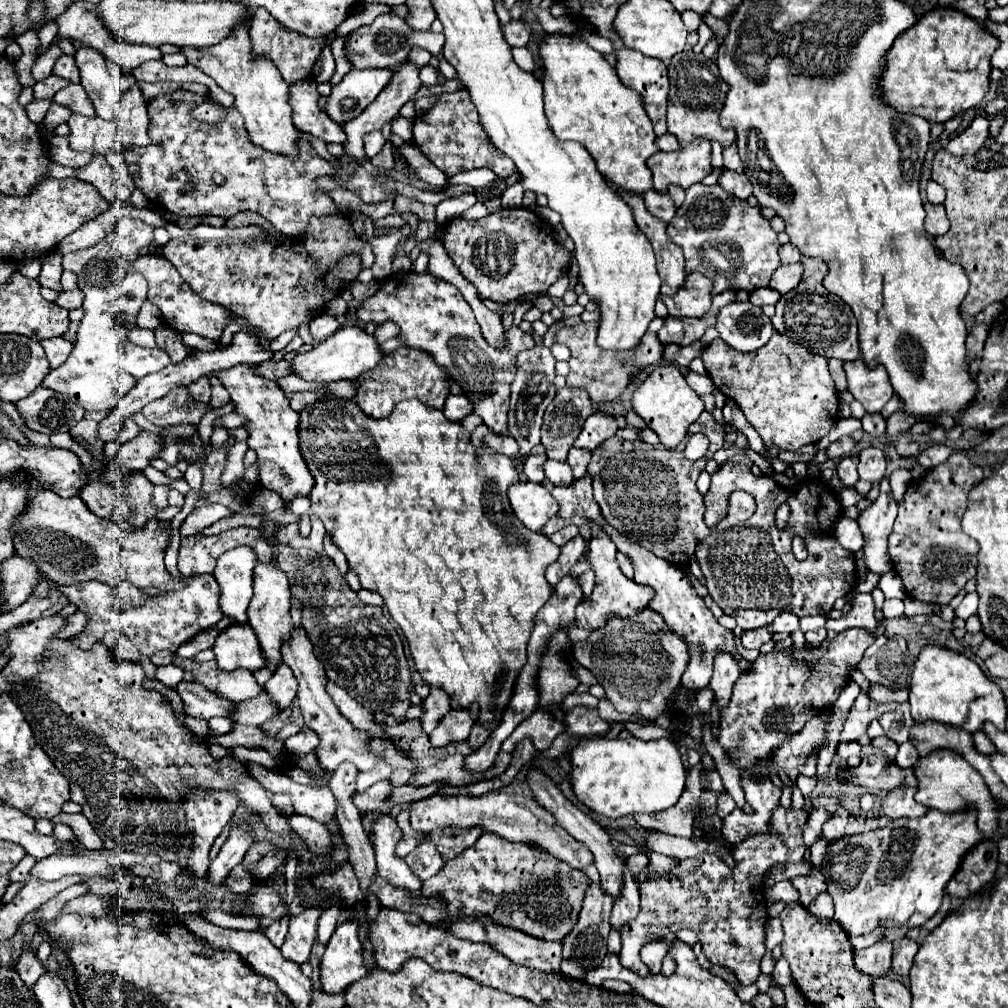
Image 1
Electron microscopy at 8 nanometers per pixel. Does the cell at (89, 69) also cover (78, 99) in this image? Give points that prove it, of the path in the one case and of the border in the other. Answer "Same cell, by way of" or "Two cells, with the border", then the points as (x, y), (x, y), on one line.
Two cells, with the border (80, 83), (84, 87), (84, 90), (88, 93), (90, 100), (92, 100), (92, 102), (94, 103), (96, 115)

